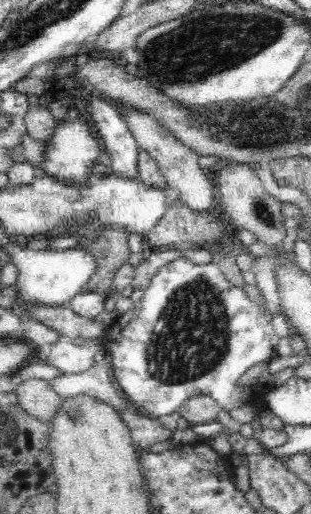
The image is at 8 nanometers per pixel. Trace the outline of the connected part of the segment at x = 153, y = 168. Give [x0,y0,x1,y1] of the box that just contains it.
[123,103,216,212]

